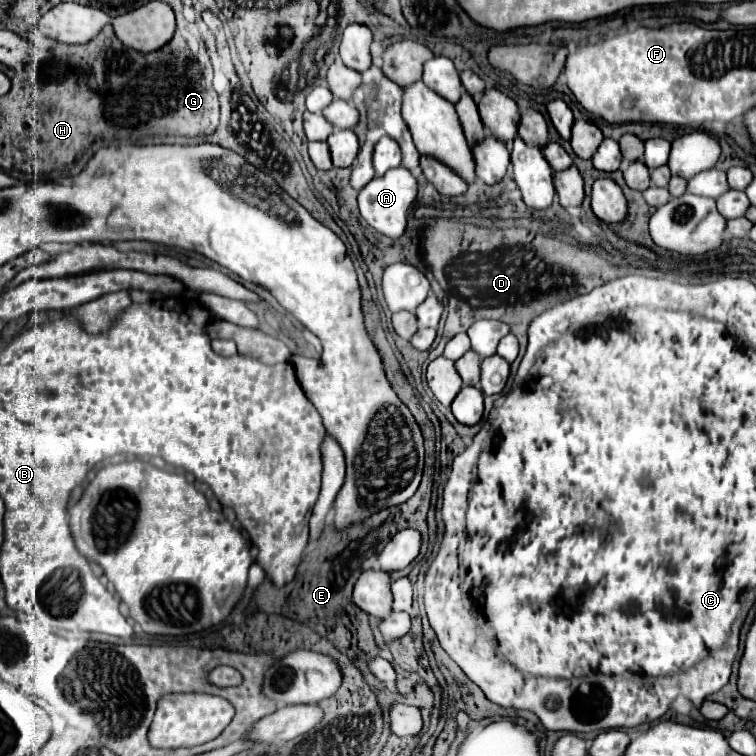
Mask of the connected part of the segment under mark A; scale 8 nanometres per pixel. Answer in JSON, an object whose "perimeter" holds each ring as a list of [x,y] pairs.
{"perimeter":[[[398,166],[398,168],[388,170],[384,176],[376,176],[372,182],[368,182],[358,194],[358,206],[360,206],[362,218],[376,232],[390,236],[390,238],[400,238],[404,234],[404,228],[406,228],[408,210],[410,210],[412,202],[416,200],[416,196],[418,196],[416,178],[410,174],[408,168]]]}

